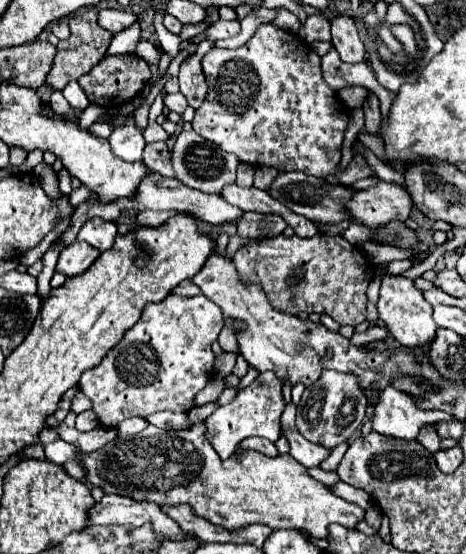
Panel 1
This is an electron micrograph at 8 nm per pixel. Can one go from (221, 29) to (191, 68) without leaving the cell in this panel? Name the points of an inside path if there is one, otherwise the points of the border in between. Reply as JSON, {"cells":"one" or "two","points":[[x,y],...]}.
{"cells":"two","points":[[198,45],[198,43],[200,43],[202,39],[211,39],[214,42]]}

